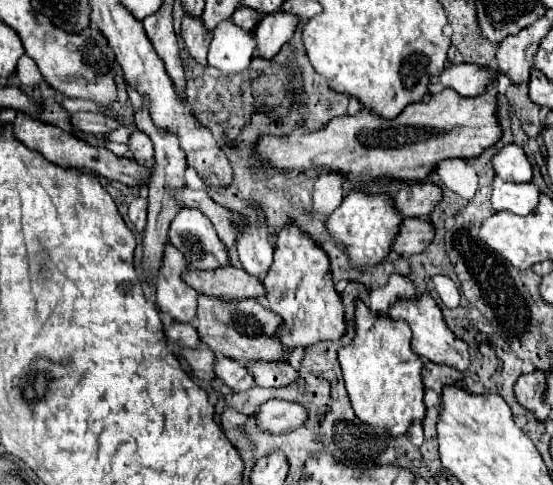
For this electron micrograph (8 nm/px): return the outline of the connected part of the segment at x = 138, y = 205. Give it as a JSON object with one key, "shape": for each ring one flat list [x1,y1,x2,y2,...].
{"shape":[[137,196,129,204,129,220,135,224,137,232,143,232,143,228,145,228,145,216,147,216,147,212,145,212,145,198]]}

